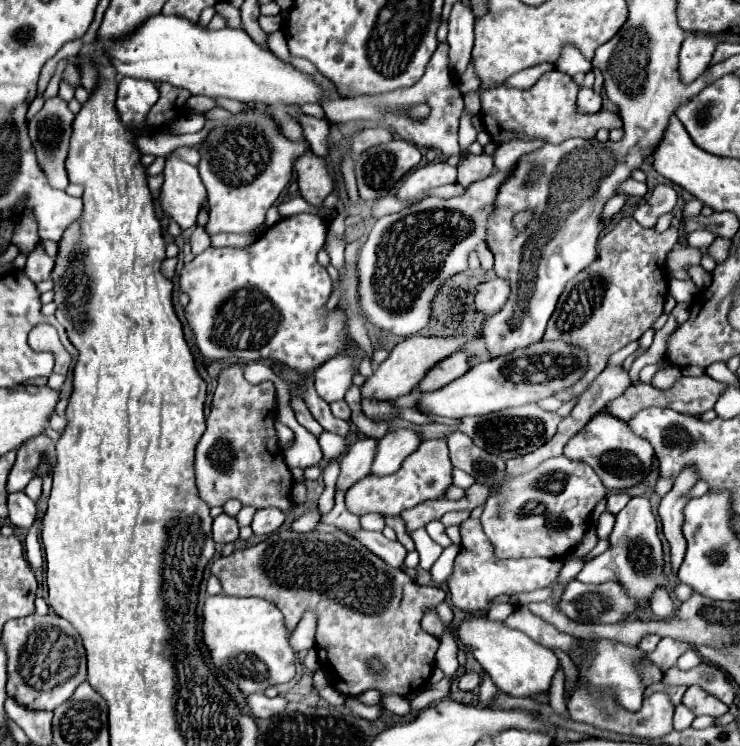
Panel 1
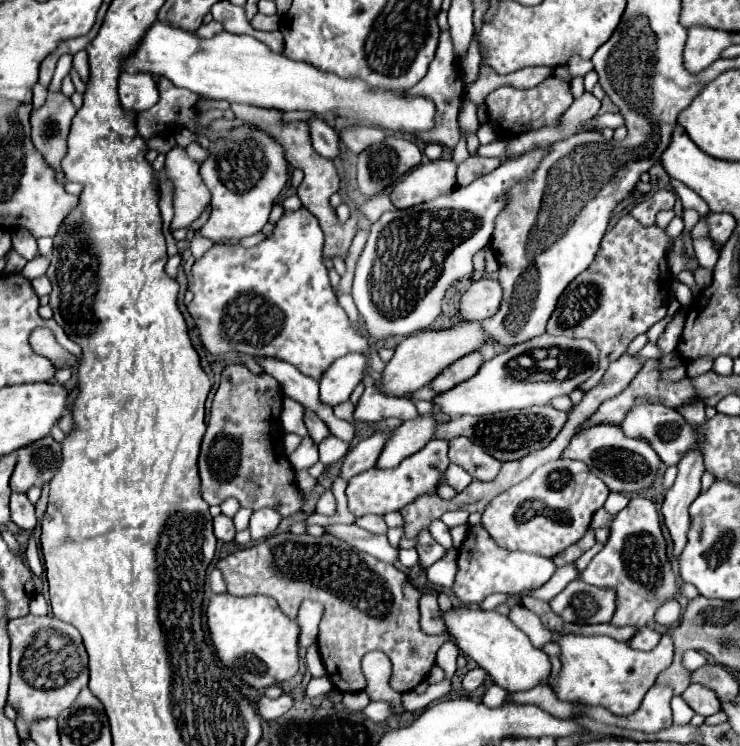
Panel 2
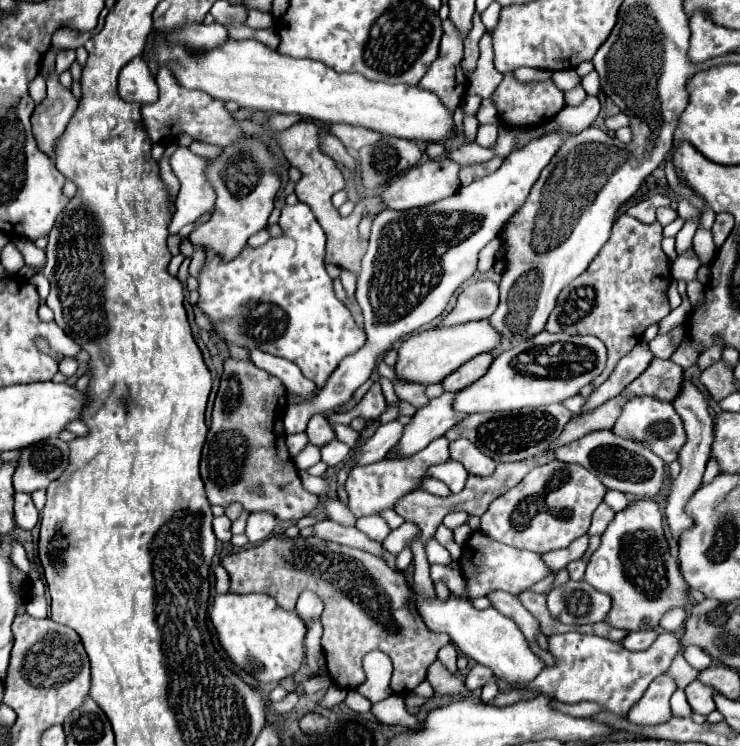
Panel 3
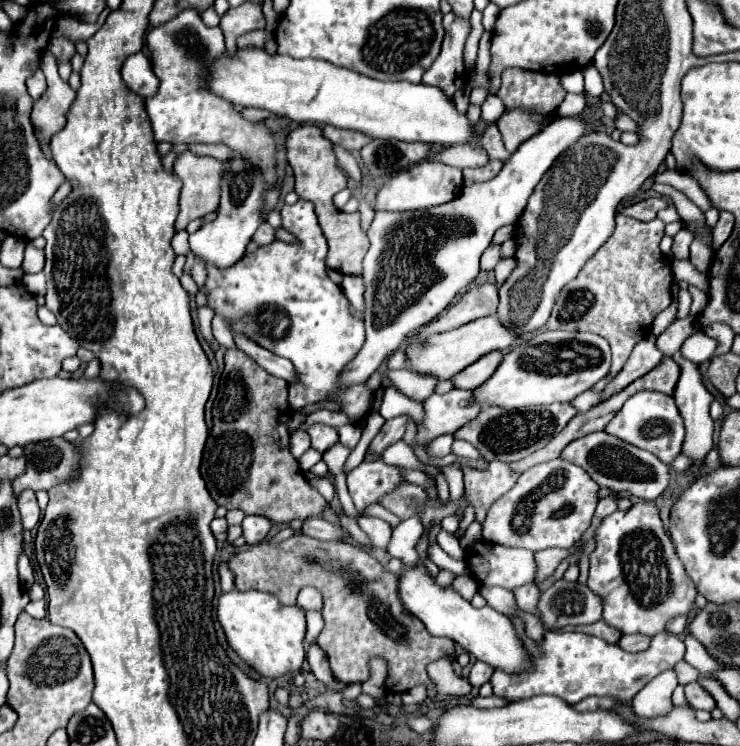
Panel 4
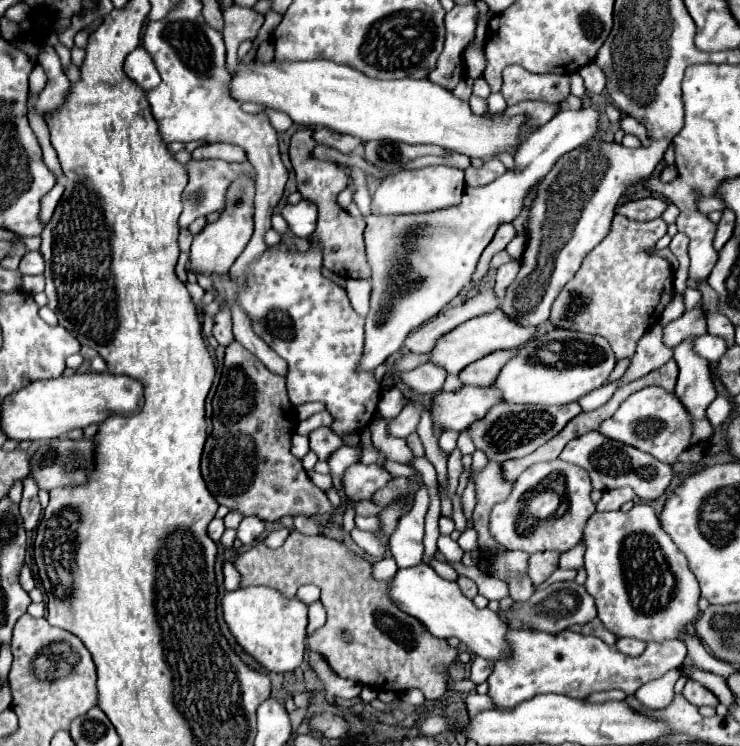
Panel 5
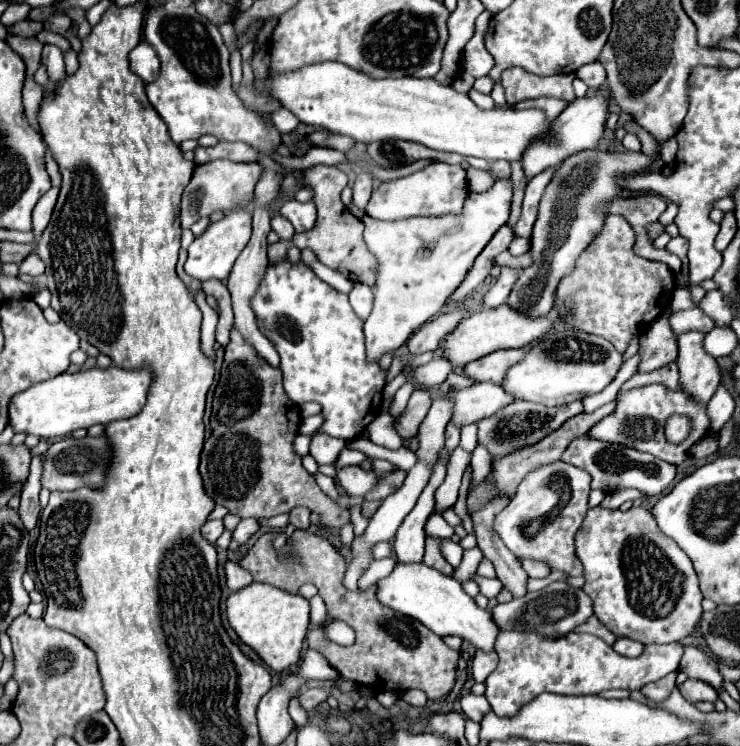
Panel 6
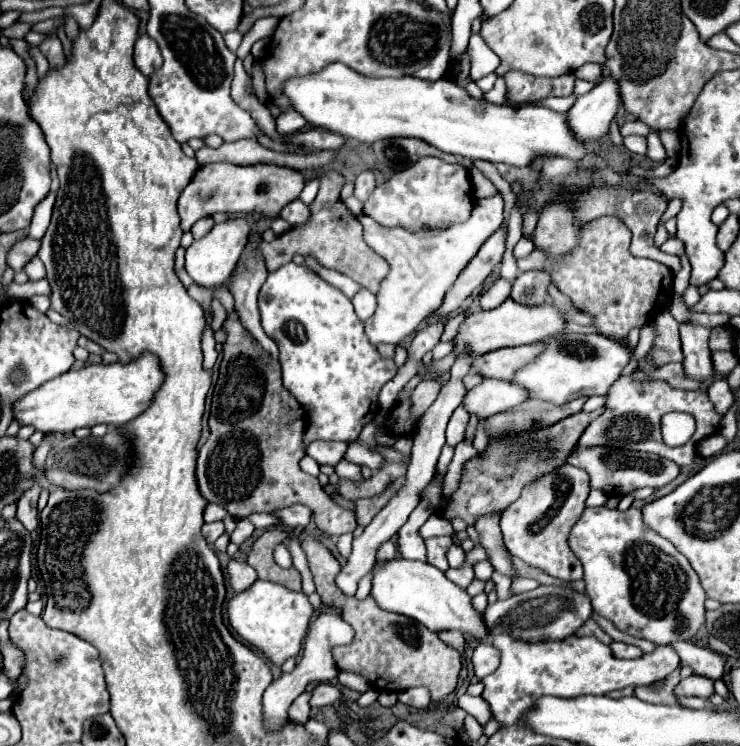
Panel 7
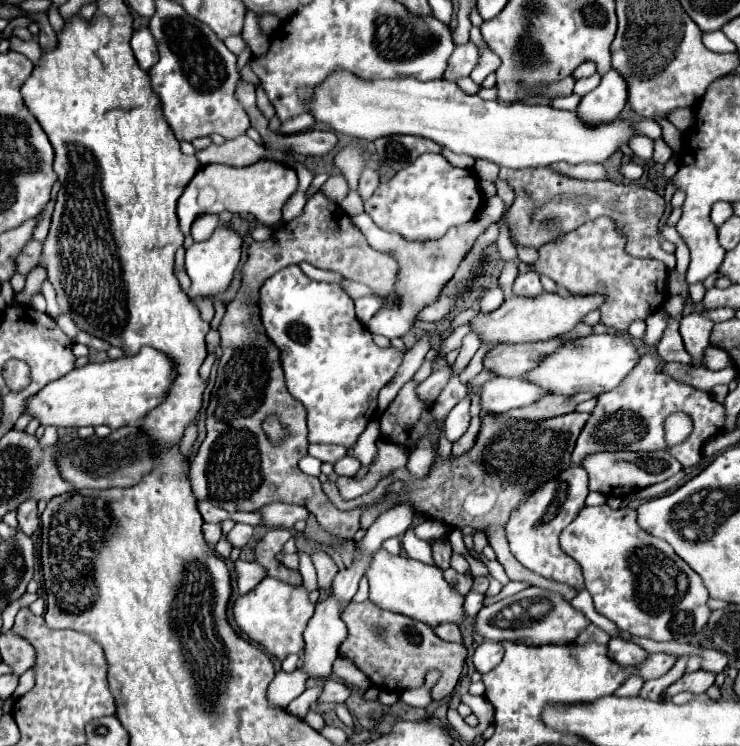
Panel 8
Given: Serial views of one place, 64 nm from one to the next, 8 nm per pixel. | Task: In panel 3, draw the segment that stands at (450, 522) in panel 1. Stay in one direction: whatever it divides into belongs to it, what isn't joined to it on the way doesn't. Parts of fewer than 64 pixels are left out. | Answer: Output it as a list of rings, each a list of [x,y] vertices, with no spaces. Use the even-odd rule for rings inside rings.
[[[452,512],[452,514],[448,514],[448,516],[444,518],[444,524],[446,524],[446,528],[454,530],[456,526],[464,524],[466,520],[468,520],[468,514],[466,514],[466,512]]]

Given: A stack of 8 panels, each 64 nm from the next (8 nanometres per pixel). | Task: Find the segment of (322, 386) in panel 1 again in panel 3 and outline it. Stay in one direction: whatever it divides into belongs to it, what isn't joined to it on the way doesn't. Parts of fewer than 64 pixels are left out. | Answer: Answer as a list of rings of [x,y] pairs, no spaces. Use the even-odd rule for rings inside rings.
[[[556,130],[530,140],[504,158],[504,164],[494,174],[462,186],[446,200],[404,212],[382,210],[374,216],[370,246],[362,258],[356,290],[356,302],[364,314],[366,344],[340,362],[322,392],[312,400],[316,414],[328,412],[330,406],[326,404],[348,402],[396,340],[426,328],[442,314],[452,294],[476,272],[478,252],[496,238],[506,220],[524,204],[540,172],[570,136],[566,130]]]

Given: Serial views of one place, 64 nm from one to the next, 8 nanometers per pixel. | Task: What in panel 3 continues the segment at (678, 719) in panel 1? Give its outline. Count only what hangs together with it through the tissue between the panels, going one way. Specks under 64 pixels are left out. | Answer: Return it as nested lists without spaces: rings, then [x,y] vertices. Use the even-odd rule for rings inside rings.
[[[676,690],[672,694],[672,712],[676,716],[690,716],[692,714],[692,708],[690,708],[686,696],[684,696],[684,690]]]

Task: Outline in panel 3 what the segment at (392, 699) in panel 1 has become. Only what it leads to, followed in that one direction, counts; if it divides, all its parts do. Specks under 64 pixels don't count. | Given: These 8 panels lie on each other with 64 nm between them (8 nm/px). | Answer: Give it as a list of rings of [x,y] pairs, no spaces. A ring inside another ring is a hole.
[[[374,650],[364,656],[364,672],[366,672],[366,682],[358,686],[358,692],[372,702],[380,702],[392,694],[390,690],[390,676],[392,676],[392,662],[390,658]]]

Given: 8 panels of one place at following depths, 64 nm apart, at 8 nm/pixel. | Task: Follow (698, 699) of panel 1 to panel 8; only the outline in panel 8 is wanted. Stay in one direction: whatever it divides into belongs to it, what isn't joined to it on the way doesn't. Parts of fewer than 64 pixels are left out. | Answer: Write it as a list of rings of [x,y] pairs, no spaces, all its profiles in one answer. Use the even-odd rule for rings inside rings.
[[[690,672],[690,674],[684,674],[678,682],[674,682],[672,686],[666,688],[666,694],[668,696],[674,696],[678,692],[684,692],[684,690],[690,690],[692,694],[704,694],[712,684],[714,684],[714,678],[716,674],[714,672]]]

